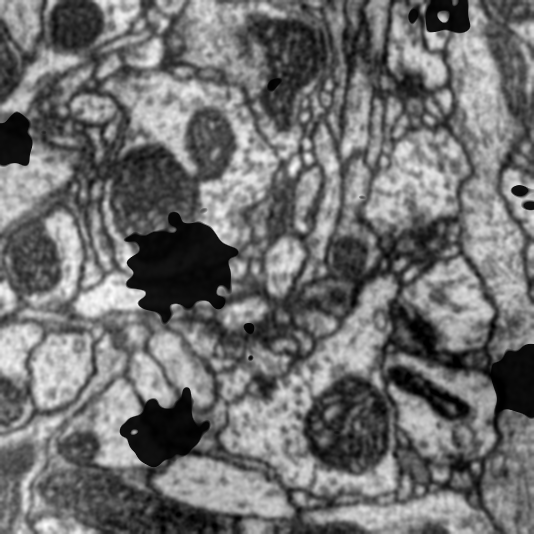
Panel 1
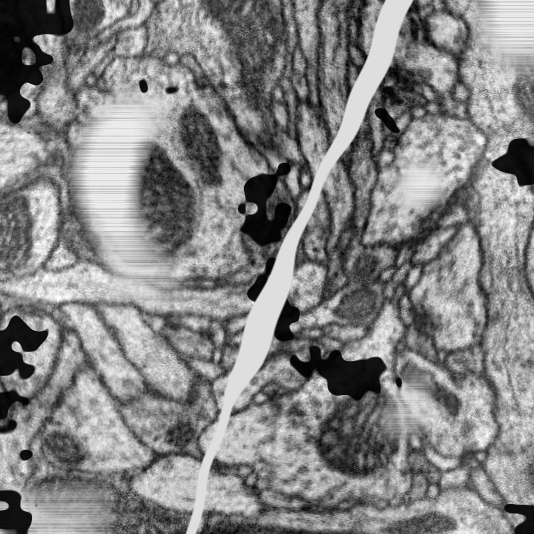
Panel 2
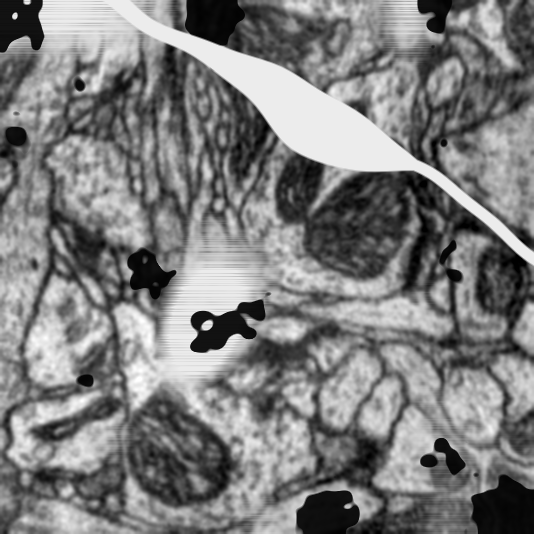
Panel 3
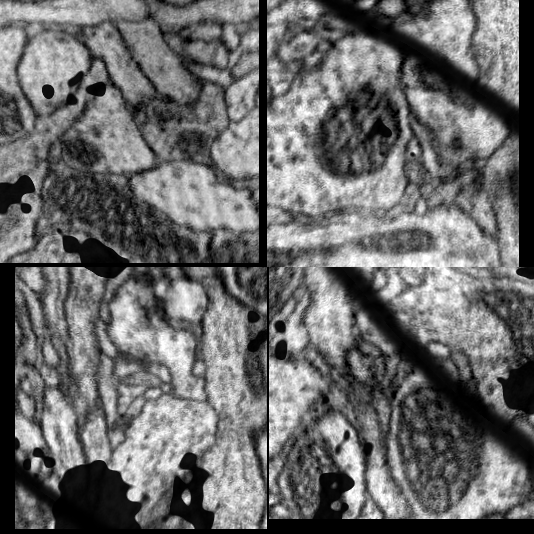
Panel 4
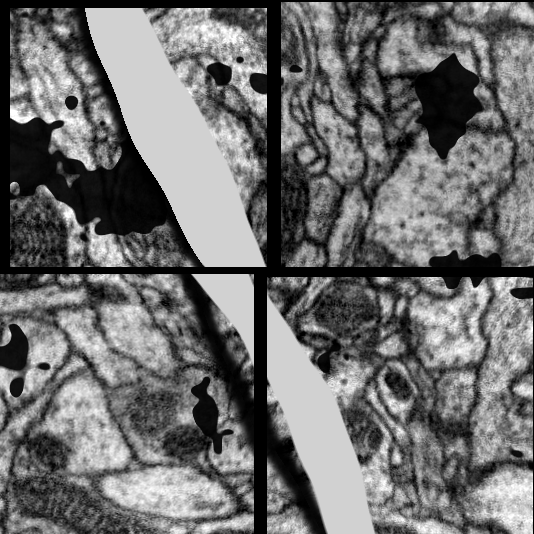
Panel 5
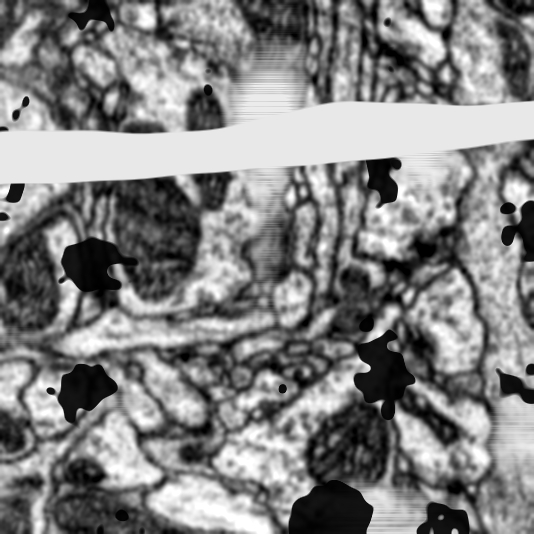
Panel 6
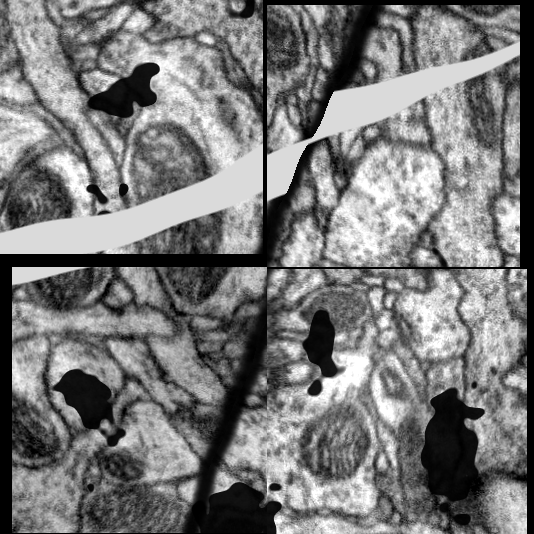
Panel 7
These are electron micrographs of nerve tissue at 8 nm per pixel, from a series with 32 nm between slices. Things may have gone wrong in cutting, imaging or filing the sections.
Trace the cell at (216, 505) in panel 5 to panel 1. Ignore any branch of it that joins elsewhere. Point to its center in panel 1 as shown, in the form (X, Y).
(210, 485)

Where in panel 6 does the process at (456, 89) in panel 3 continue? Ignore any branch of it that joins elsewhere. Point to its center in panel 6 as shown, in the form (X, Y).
(99, 69)

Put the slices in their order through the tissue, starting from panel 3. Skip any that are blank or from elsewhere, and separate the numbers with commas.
3, 1, 6, 2, 4, 7, 5

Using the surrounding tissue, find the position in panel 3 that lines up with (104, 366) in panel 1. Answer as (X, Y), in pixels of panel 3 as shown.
(431, 394)

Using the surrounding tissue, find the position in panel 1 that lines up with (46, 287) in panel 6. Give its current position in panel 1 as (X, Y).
(49, 257)

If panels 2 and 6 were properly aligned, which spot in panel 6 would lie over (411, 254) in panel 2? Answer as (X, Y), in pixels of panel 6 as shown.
(402, 280)

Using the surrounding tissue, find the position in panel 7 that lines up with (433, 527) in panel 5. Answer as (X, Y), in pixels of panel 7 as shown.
(421, 533)

